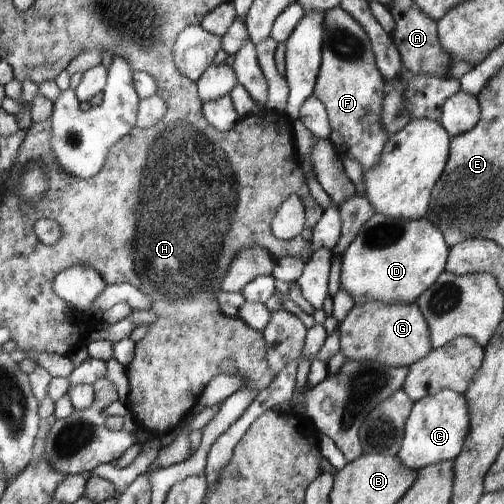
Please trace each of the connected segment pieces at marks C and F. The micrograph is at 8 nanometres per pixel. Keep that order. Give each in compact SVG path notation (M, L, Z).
M439 390L436 394L425 396L414 403L404 426L404 438L397 457L406 468L415 471L434 466L438 462L454 460L462 452L468 432L470 416L464 395L453 390Z
M340 7L326 10L324 13L324 36L322 38L322 62L315 82L314 96L324 104L331 128L328 146L337 151L340 157L356 160L363 170L372 170L380 162L380 154L389 138L388 132L380 124L383 98L388 90L385 78L376 68L372 44L364 32L364 28L350 14Z

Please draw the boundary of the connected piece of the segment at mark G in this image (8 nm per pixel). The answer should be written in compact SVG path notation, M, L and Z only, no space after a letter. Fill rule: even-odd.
M370 301L366 304L355 304L339 327L342 354L348 360L356 362L370 360L390 368L409 367L433 349L430 342L430 328L415 302L384 304Z

